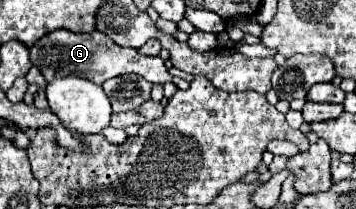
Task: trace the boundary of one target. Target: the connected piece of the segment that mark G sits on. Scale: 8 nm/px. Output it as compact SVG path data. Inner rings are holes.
M59 29L53 33L47 33L41 37L35 45L29 47L33 65L43 73L47 81L55 77L67 77L67 75L79 75L87 77L89 81L101 85L111 77L119 77L125 73L135 73L147 79L149 83L169 83L173 77L169 75L165 63L161 57L147 57L131 47L119 47L115 45L105 33L93 31L93 33L71 33L67 29Z

